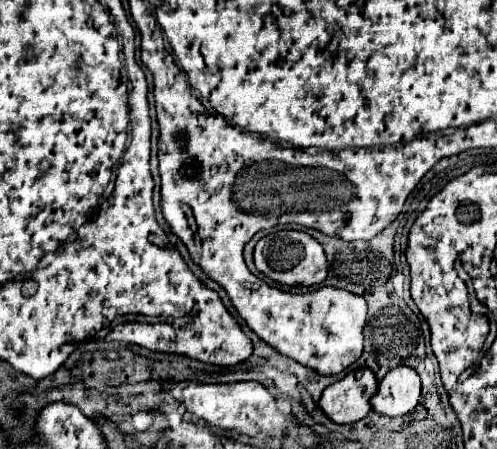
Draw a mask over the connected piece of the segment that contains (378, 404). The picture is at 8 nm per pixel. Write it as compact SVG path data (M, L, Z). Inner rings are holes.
M399 365L391 369L381 381L373 397L373 411L389 417L399 417L413 411L419 403L421 379L415 369Z

